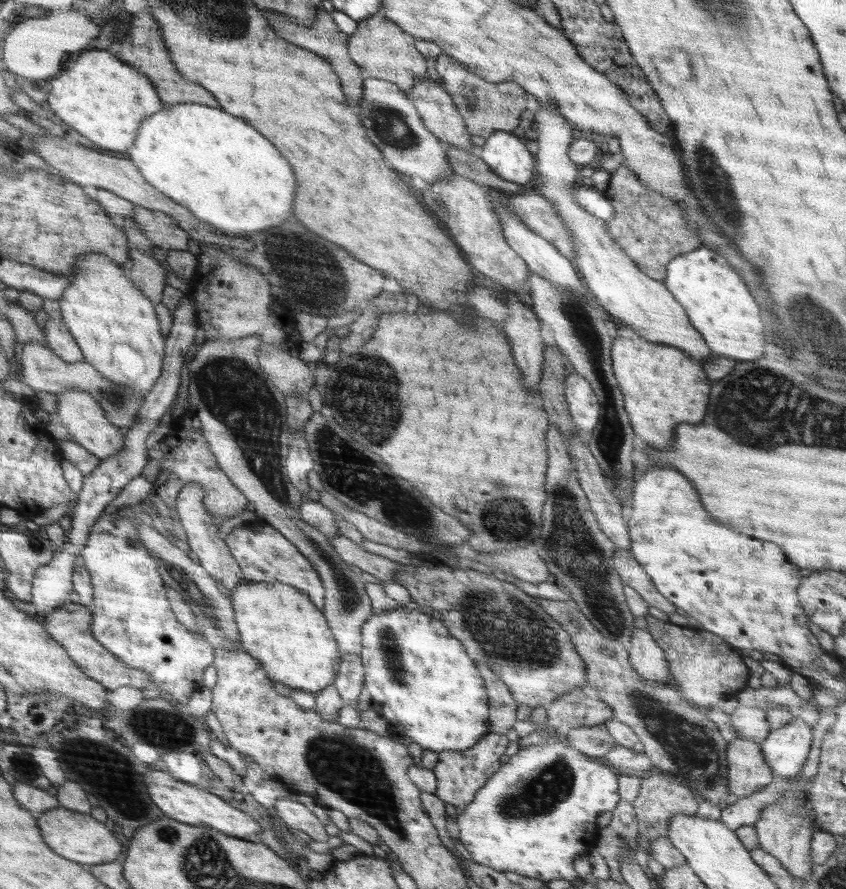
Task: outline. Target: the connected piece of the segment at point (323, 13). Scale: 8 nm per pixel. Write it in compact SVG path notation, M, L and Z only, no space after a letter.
M324 8L318 9L314 22L308 26L298 24L284 15L279 15L279 13L268 13L267 19L279 37L325 59L331 65L338 79L340 79L344 94L346 94L348 98L352 98L354 104L362 98L364 87L363 72L352 59L350 59L350 55L348 55L348 34L344 34L344 32L338 28L333 16L329 12Z

